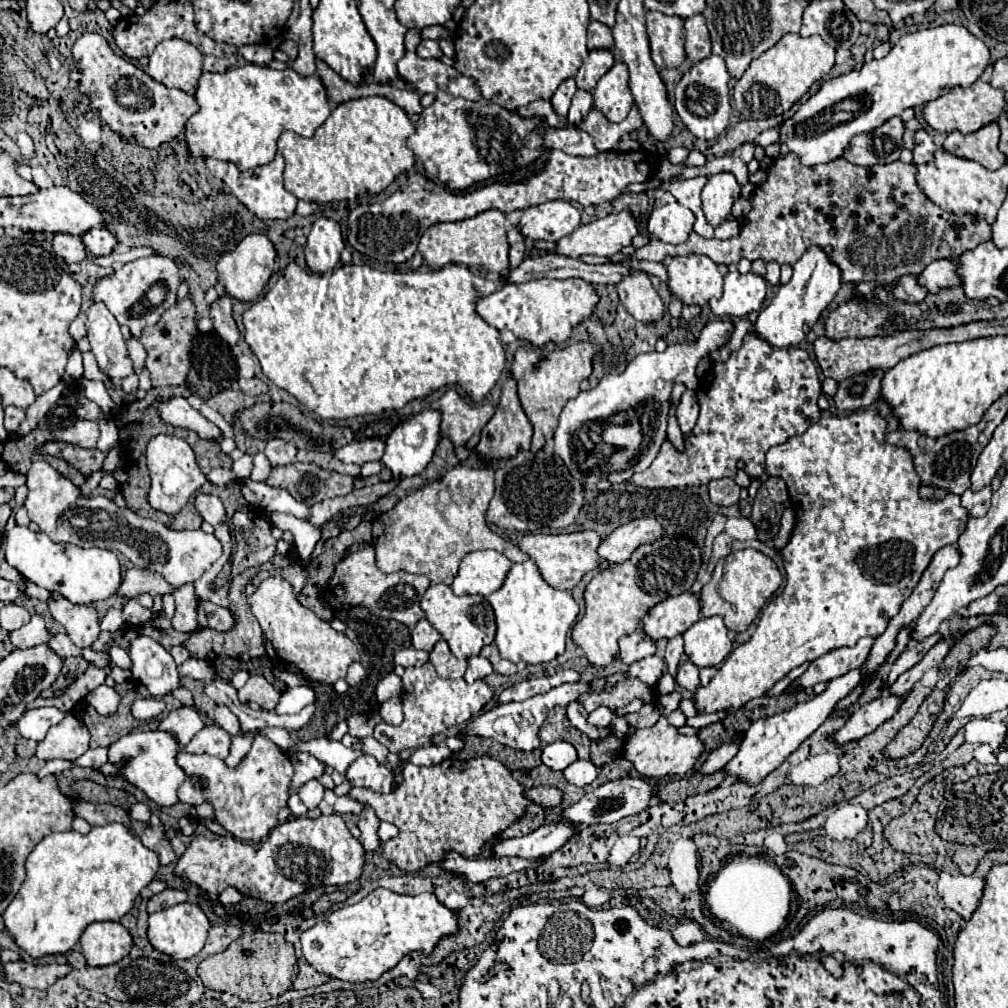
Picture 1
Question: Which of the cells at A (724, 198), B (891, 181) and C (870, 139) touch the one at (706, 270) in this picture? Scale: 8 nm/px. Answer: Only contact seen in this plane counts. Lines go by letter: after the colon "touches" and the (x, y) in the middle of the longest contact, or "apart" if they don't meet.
A: apart
B: touches (694, 254)
C: apart

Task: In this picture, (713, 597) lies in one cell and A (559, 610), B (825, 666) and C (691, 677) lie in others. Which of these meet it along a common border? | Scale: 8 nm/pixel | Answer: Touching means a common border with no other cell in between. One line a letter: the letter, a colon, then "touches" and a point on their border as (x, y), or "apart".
A: apart
B: apart
C: apart

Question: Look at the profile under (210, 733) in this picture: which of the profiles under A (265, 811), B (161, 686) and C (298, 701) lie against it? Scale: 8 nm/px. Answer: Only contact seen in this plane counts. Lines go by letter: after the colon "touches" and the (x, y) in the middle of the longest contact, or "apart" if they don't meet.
A: touches (203, 753)
B: apart
C: apart

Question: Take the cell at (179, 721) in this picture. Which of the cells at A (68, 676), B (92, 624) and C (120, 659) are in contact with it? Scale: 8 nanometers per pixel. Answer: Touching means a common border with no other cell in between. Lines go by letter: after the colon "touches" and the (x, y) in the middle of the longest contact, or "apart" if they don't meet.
A: apart
B: apart
C: apart

